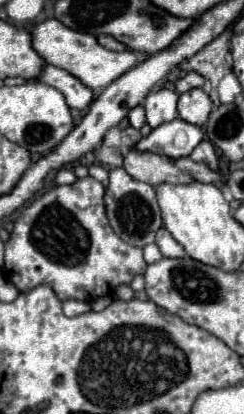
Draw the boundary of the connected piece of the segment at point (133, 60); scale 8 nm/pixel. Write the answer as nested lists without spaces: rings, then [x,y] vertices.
[[[47,19],[43,23],[37,23],[31,31],[31,37],[33,37],[33,49],[39,53],[41,59],[45,59],[45,63],[65,69],[67,73],[77,77],[85,87],[89,87],[93,91],[105,89],[109,83],[113,83],[117,77],[121,77],[127,69],[137,65],[137,57],[131,51],[121,51],[121,53],[109,51],[109,49],[101,47],[91,33],[73,31],[65,25],[61,25],[61,21],[57,21],[57,19]]]

